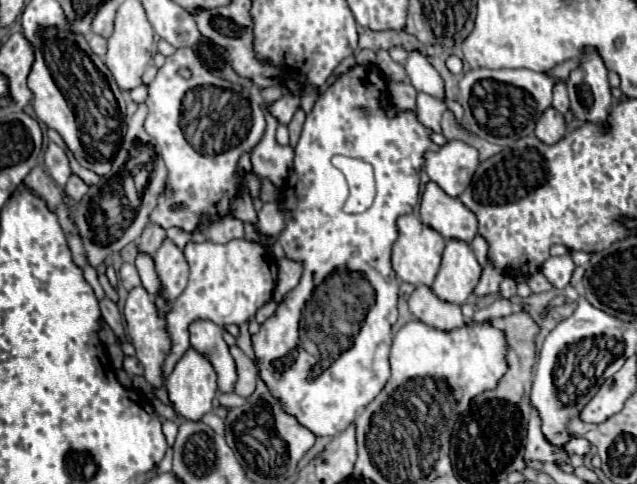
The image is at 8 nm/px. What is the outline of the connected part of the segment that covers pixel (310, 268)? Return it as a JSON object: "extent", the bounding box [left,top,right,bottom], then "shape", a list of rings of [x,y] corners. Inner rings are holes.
{"extent":[253,66,439,436],"shape":[[[355,66],[347,74],[341,74],[319,96],[313,110],[307,114],[299,144],[295,148],[293,176],[289,178],[289,184],[285,184],[279,190],[279,208],[285,216],[285,228],[277,236],[277,242],[283,246],[287,258],[293,258],[295,262],[303,264],[303,274],[297,288],[291,290],[291,294],[287,294],[287,302],[281,302],[277,312],[261,324],[259,334],[253,336],[253,348],[259,360],[259,374],[269,386],[269,390],[283,402],[283,408],[289,414],[293,414],[315,436],[341,434],[349,424],[353,424],[357,412],[361,412],[369,402],[375,400],[375,396],[383,390],[385,382],[389,380],[391,326],[397,320],[399,290],[399,280],[391,268],[391,242],[395,242],[397,236],[395,222],[401,214],[411,214],[419,202],[419,172],[425,164],[425,152],[439,150],[439,146],[431,140],[433,130],[423,126],[413,110],[401,110],[393,118],[387,116],[391,104],[387,102],[385,90],[387,80],[373,66]],[[335,154],[363,158],[369,164],[373,164],[377,196],[373,206],[363,214],[343,212],[347,190],[345,176],[331,164],[331,158]],[[287,354],[291,358],[289,366],[285,362],[279,364],[281,356]]]}

